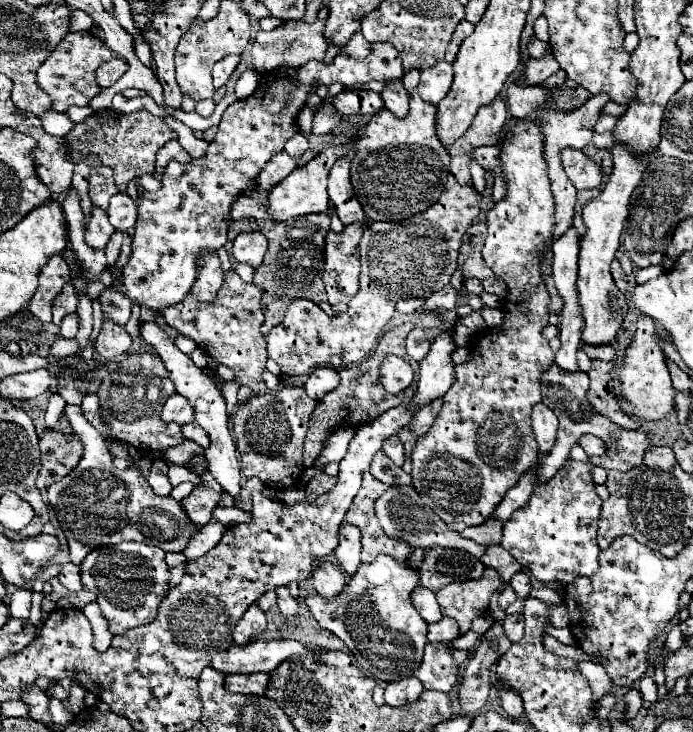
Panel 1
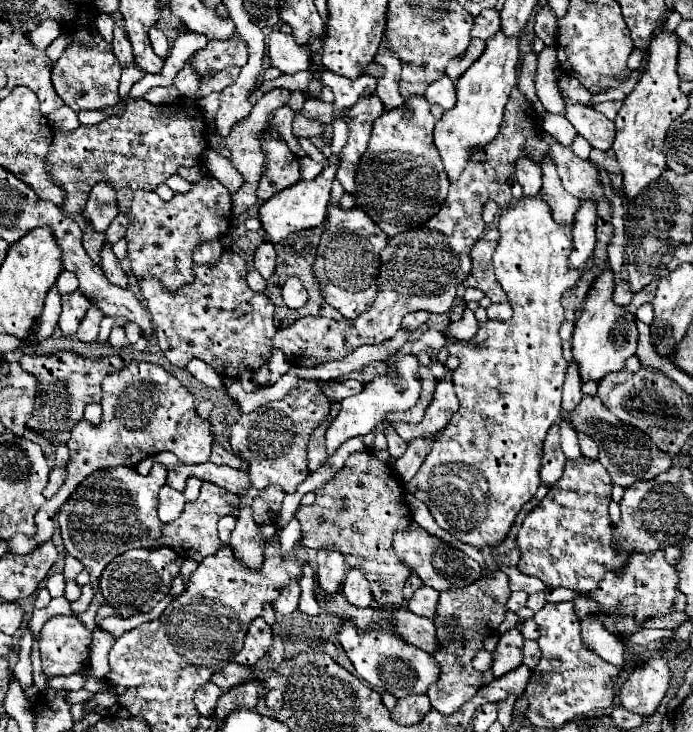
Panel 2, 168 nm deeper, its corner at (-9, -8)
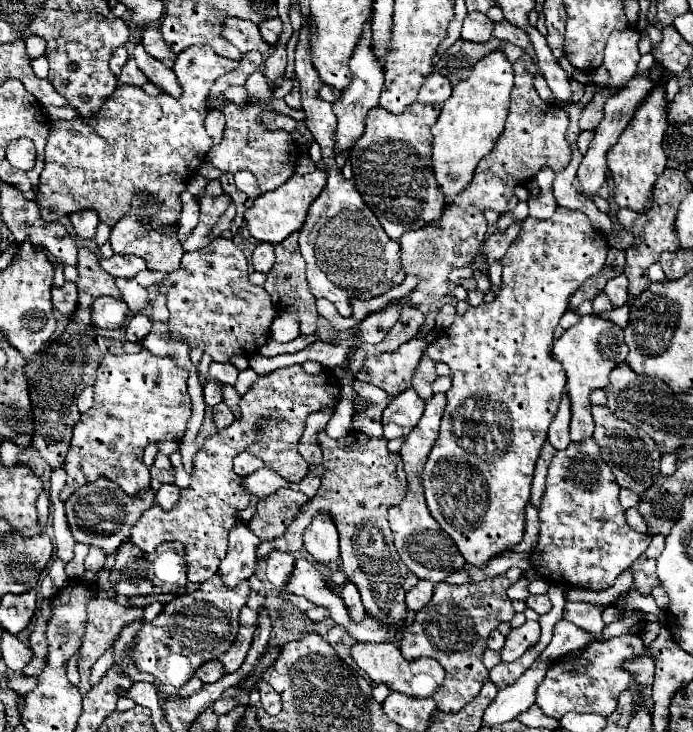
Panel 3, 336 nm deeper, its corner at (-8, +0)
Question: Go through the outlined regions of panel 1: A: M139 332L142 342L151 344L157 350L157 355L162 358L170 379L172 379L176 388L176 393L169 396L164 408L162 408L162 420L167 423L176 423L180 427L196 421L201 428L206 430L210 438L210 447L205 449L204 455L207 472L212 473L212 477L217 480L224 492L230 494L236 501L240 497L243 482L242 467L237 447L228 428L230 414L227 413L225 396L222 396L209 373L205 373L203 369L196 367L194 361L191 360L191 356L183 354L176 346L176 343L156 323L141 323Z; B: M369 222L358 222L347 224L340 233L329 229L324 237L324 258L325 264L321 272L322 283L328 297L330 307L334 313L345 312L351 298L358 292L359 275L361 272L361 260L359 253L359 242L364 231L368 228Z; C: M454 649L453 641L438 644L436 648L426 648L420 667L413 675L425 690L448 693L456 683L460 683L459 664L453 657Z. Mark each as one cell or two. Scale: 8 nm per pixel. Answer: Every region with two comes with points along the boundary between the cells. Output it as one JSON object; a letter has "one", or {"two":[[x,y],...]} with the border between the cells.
{"A":{"two":[[176,393],[183,395],[187,399],[193,410],[195,420]]},"B":"one","C":"one"}

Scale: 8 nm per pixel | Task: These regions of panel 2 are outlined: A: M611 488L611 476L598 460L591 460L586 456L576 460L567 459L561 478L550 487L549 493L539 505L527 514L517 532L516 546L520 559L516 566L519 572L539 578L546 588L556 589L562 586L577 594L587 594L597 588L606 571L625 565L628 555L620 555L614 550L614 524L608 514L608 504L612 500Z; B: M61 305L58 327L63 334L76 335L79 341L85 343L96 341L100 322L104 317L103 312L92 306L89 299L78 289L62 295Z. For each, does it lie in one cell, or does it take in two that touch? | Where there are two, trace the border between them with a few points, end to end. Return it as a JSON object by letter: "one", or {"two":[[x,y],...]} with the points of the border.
{"A":"one","B":{"two":[[91,305],[77,326],[76,334]]}}

